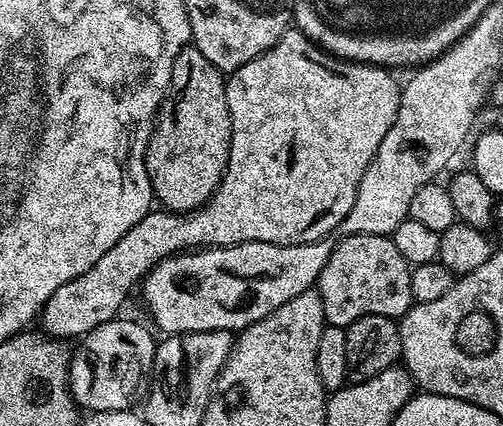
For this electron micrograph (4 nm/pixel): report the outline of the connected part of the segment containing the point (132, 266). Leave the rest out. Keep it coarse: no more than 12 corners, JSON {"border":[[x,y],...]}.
{"border":[[298,29],[230,71],[223,183],[61,284],[110,322],[162,258],[338,231],[397,120],[390,69]]}

